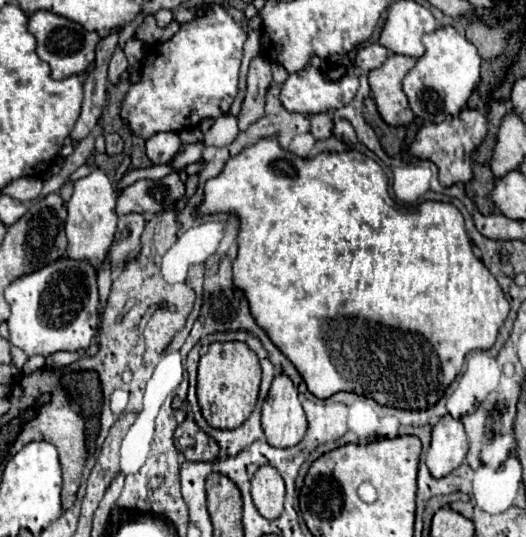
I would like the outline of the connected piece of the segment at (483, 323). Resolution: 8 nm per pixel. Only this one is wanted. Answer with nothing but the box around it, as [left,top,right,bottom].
[198,140,510,410]

